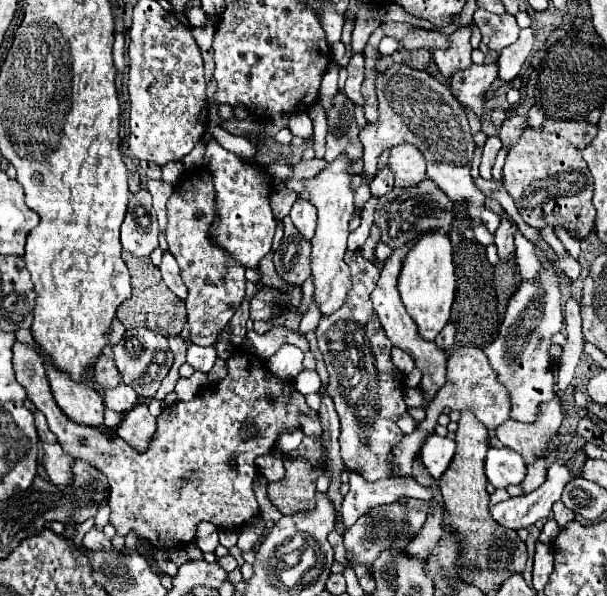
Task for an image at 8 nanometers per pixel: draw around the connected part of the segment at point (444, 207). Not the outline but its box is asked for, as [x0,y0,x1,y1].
[375,179,453,249]

